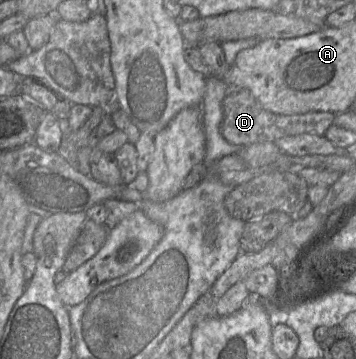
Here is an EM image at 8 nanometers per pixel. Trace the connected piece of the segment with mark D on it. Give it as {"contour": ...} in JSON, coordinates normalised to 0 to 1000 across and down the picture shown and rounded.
{"contour":[[[640,240],[624,304],[621,373],[646,401],[669,407],[770,396],[781,384],[846,370],[910,376],[944,323],[930,309],[868,309],[823,320],[767,315],[742,304],[702,251],[671,240]]]}

